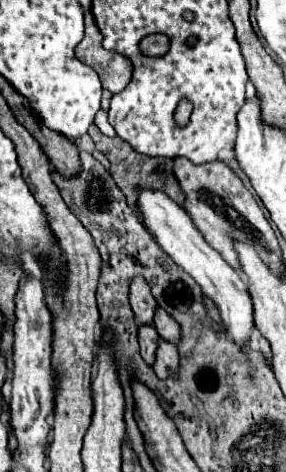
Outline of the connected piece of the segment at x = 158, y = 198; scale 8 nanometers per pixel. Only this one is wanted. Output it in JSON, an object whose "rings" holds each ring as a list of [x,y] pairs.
{"rings":[[[140,189],[136,205],[142,215],[144,227],[154,235],[160,249],[166,255],[170,255],[170,259],[178,267],[182,267],[202,287],[204,295],[210,297],[218,305],[228,335],[232,337],[236,345],[246,347],[252,337],[254,317],[252,317],[252,299],[250,299],[244,279],[222,259],[222,255],[214,247],[204,243],[204,237],[200,235],[200,231],[196,231],[196,225],[192,223],[192,219],[164,191]]]}

